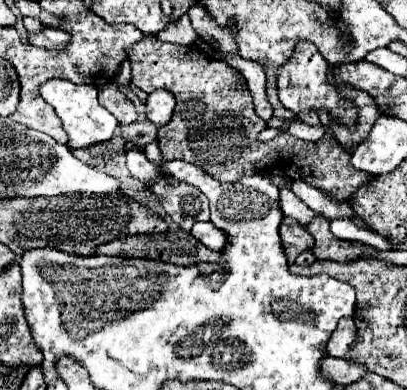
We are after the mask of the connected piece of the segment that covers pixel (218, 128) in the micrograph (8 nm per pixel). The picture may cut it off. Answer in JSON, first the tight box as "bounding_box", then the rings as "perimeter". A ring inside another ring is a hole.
{"bounding_box":[128,35,372,201],"perimeter":[[[146,35],[140,43],[128,47],[128,59],[132,61],[134,85],[146,93],[162,87],[176,97],[176,109],[170,123],[158,129],[164,161],[186,159],[218,181],[238,181],[246,175],[268,175],[274,169],[296,167],[302,181],[338,201],[350,201],[350,195],[372,177],[370,173],[352,167],[350,153],[344,151],[332,135],[324,135],[316,143],[306,143],[284,131],[274,137],[274,143],[258,141],[266,123],[256,115],[246,83],[238,77],[236,69],[220,59],[210,59],[196,45],[182,47],[176,43],[162,43],[154,35]]]}

